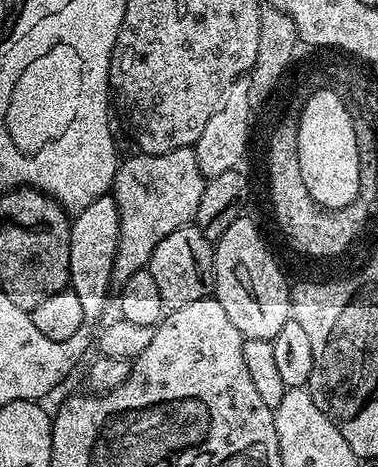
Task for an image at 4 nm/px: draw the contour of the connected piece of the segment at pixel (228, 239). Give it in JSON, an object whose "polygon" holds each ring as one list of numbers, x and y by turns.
{"polygon":[[240,215,236,221,229,223,225,235,214,242,215,250,215,288,213,296,219,300,221,307,225,307,225,315,233,319,233,327,241,331,241,335,248,341,274,341,275,336,285,327,285,323,291,316,291,290,289,280,283,274,281,266,275,262,263,233,247,218]]}

